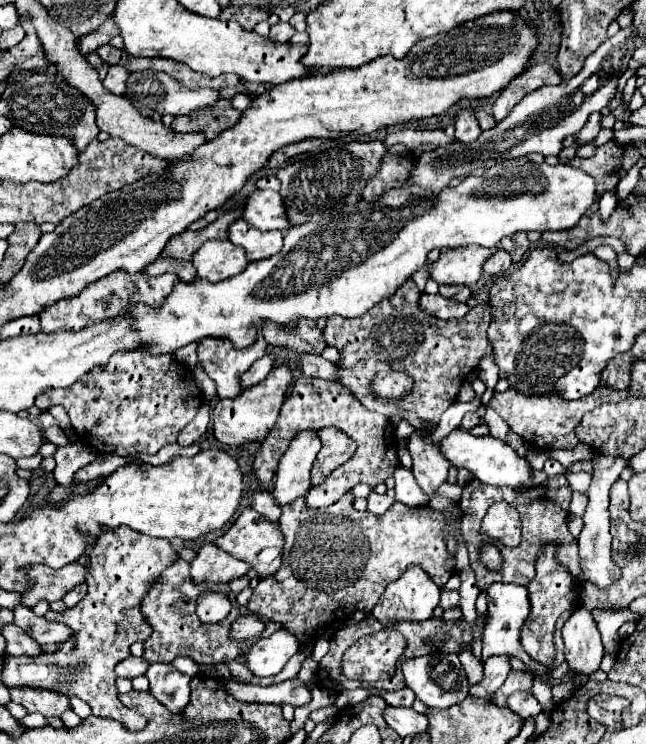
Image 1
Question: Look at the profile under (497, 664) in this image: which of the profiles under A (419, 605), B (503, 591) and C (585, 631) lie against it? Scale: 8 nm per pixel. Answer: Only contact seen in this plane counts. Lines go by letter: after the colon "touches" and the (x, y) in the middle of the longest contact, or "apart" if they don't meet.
A: apart
B: touches (498, 654)
C: apart

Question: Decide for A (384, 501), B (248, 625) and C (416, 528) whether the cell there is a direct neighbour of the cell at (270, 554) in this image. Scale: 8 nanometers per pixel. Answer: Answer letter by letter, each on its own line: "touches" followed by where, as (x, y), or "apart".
A: apart
B: apart
C: touches (282, 552)

